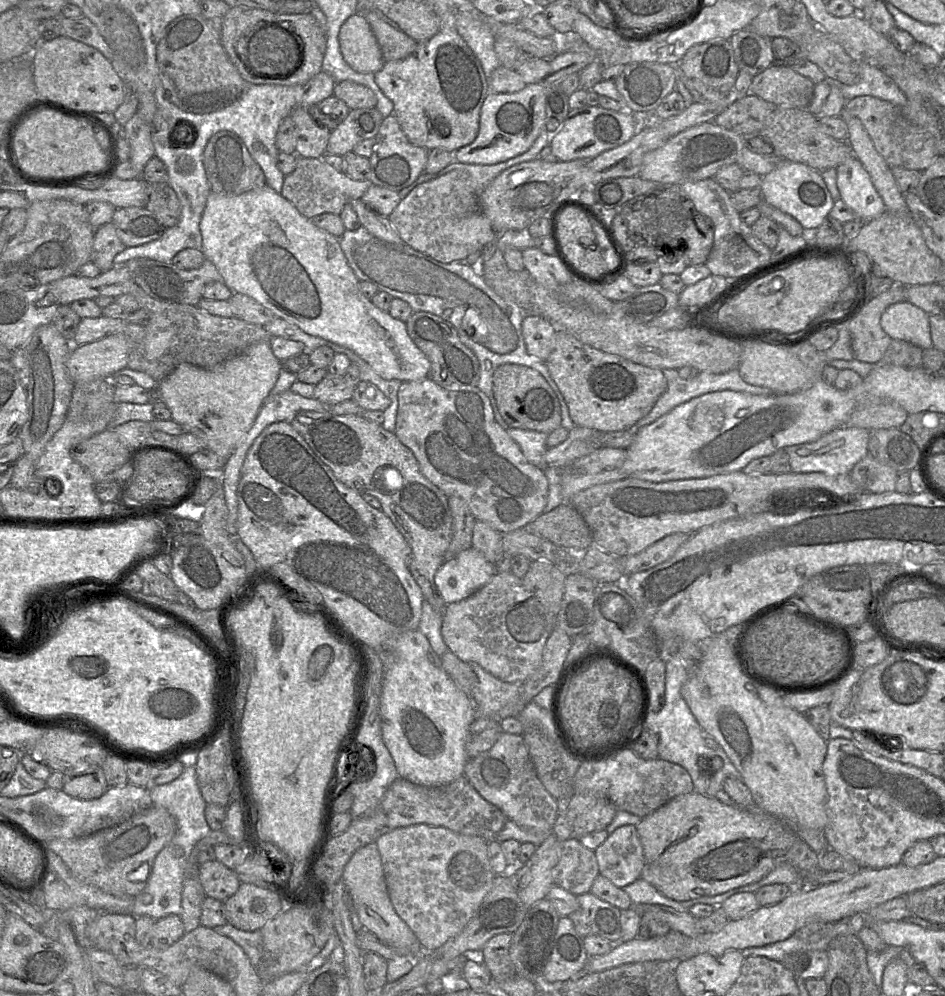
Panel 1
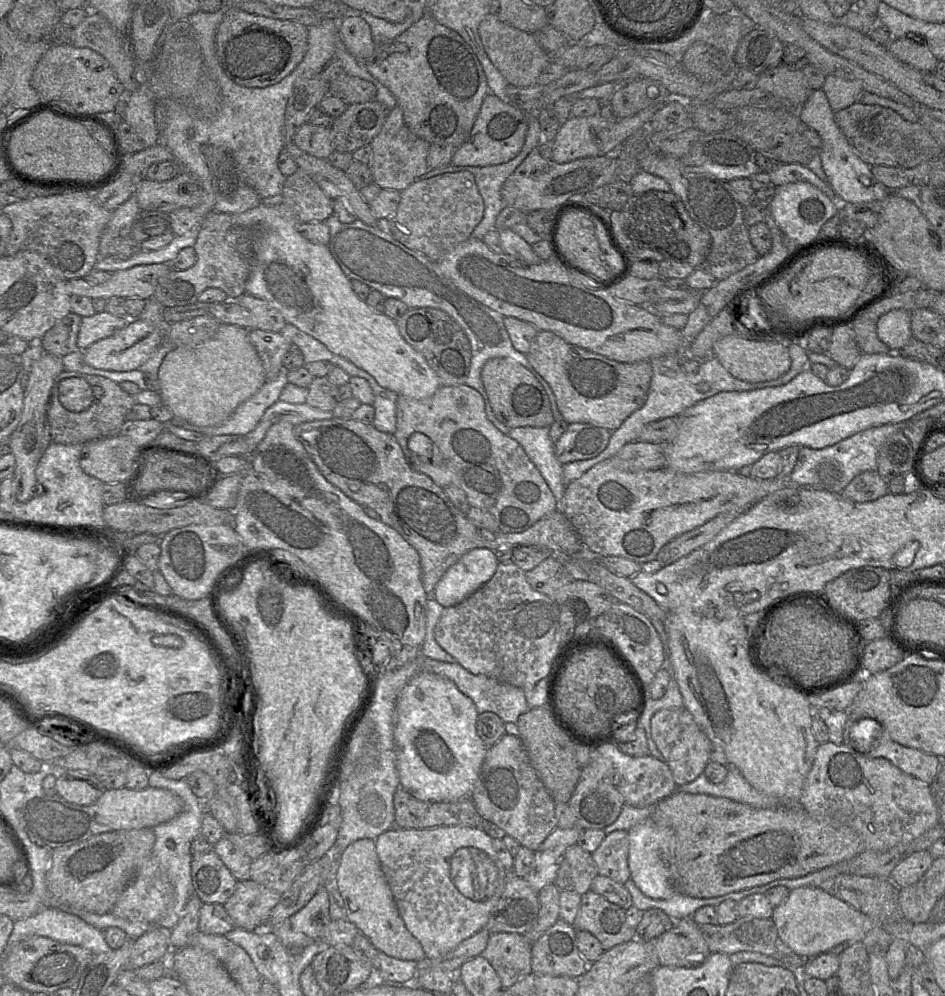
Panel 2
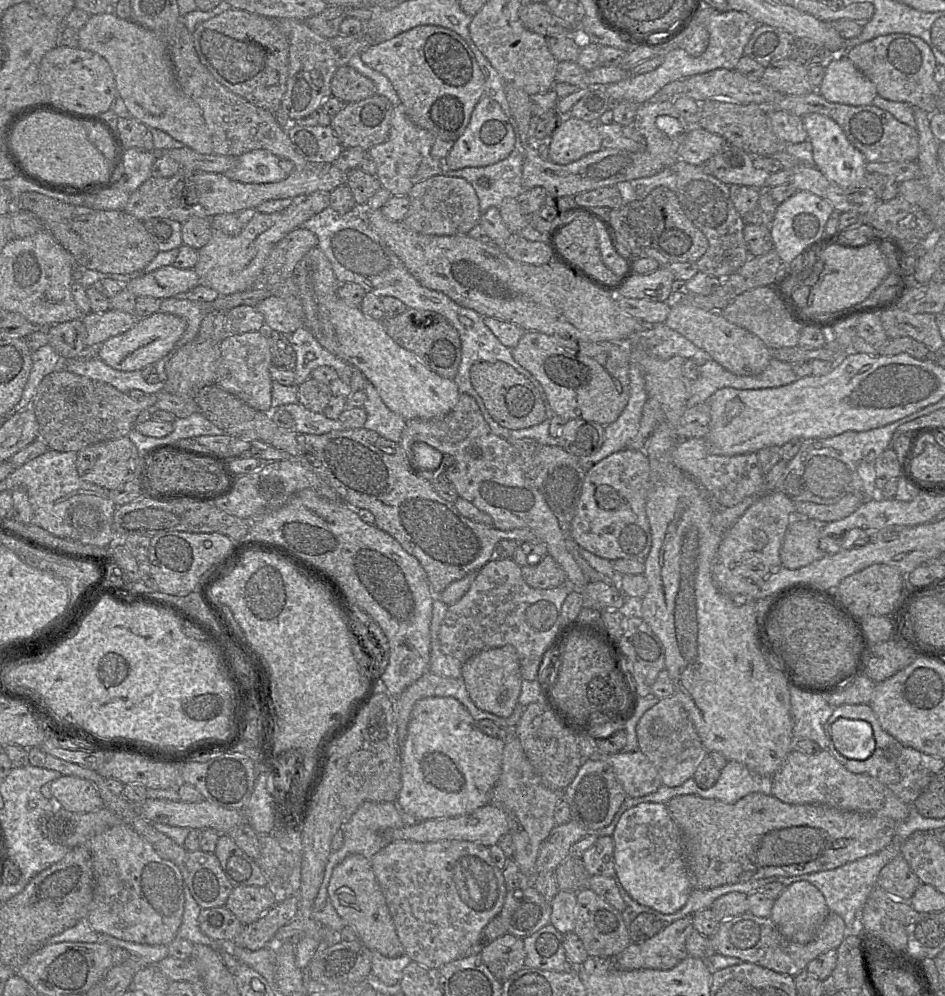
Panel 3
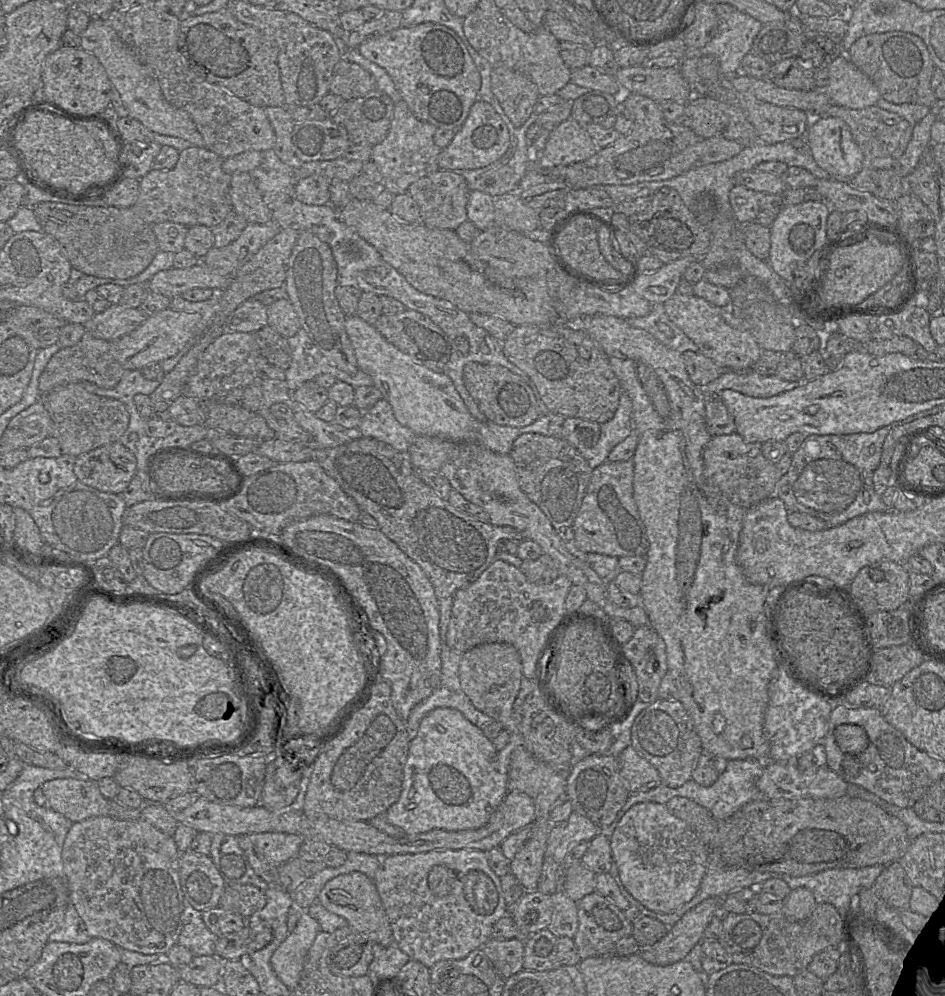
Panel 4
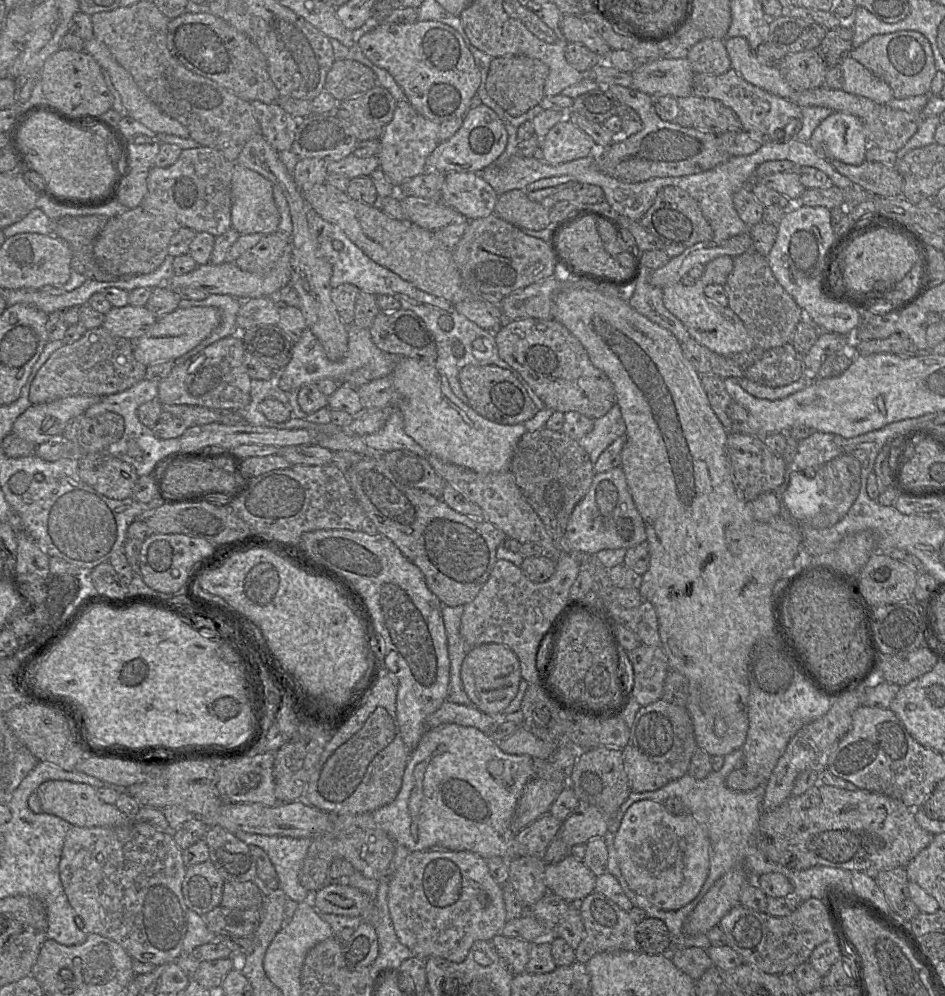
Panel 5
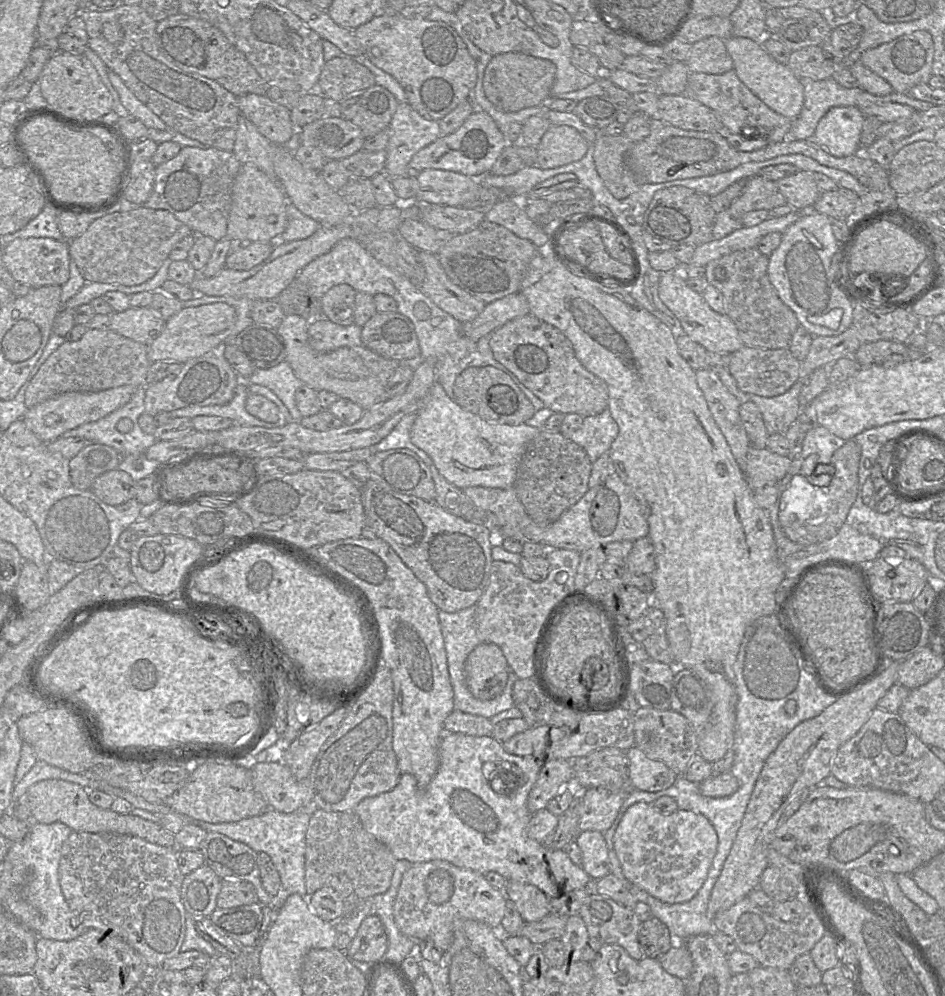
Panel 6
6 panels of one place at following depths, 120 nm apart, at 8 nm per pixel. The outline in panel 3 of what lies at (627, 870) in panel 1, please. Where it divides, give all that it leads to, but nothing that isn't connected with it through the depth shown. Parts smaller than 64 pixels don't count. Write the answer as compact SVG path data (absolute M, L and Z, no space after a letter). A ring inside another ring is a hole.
M612 836L599 837L581 858L590 876L615 877Z

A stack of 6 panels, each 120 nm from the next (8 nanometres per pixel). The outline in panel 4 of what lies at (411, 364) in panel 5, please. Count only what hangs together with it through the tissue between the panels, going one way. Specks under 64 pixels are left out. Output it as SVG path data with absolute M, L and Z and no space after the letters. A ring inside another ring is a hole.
M357 315L345 318L345 329L359 370L368 374L374 386L393 409L397 421L417 436L437 437L452 442L479 443L493 452L509 454L520 428L479 421L471 415L452 380L414 361L388 342L375 328Z

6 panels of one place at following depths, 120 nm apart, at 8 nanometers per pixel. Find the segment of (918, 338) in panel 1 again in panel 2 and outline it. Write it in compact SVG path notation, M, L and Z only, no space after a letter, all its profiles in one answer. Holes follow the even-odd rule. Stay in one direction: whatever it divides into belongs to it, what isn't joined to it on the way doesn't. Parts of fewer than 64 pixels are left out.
M896 309L882 315L877 322L877 335L891 352L900 352L913 338L911 311Z

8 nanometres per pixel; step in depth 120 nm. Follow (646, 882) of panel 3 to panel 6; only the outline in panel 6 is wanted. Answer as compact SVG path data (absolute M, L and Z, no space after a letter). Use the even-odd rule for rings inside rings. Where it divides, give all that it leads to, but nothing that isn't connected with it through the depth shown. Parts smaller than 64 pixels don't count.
M637 802L628 808L614 835L614 849L626 877L665 903L687 902L696 895L707 877L717 845L716 831L703 815L680 809L672 814L662 814L645 802Z

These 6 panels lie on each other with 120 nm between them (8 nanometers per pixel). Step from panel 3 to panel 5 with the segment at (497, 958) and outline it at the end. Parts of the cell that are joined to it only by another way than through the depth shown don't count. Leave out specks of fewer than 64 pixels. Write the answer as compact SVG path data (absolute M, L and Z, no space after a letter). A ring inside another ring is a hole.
M502 933L495 935L491 942L514 975L526 972L525 968L530 959L530 942L507 937Z

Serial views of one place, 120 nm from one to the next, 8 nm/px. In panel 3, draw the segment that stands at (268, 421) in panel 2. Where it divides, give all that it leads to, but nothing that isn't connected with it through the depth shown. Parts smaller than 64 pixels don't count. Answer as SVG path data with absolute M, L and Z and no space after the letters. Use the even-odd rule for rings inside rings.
M299 402L280 406L294 418L294 430L313 435L322 435L331 431L345 430L346 427L339 420L332 420L322 413L315 413Z

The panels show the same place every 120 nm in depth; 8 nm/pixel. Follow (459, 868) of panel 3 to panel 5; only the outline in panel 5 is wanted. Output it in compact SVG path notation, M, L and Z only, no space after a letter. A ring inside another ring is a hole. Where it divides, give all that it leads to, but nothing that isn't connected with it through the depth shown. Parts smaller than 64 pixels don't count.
M469 851L410 852L389 882L388 908L399 941L422 960L441 957L460 963L474 942L491 941L507 921L502 886L491 876L487 861Z

